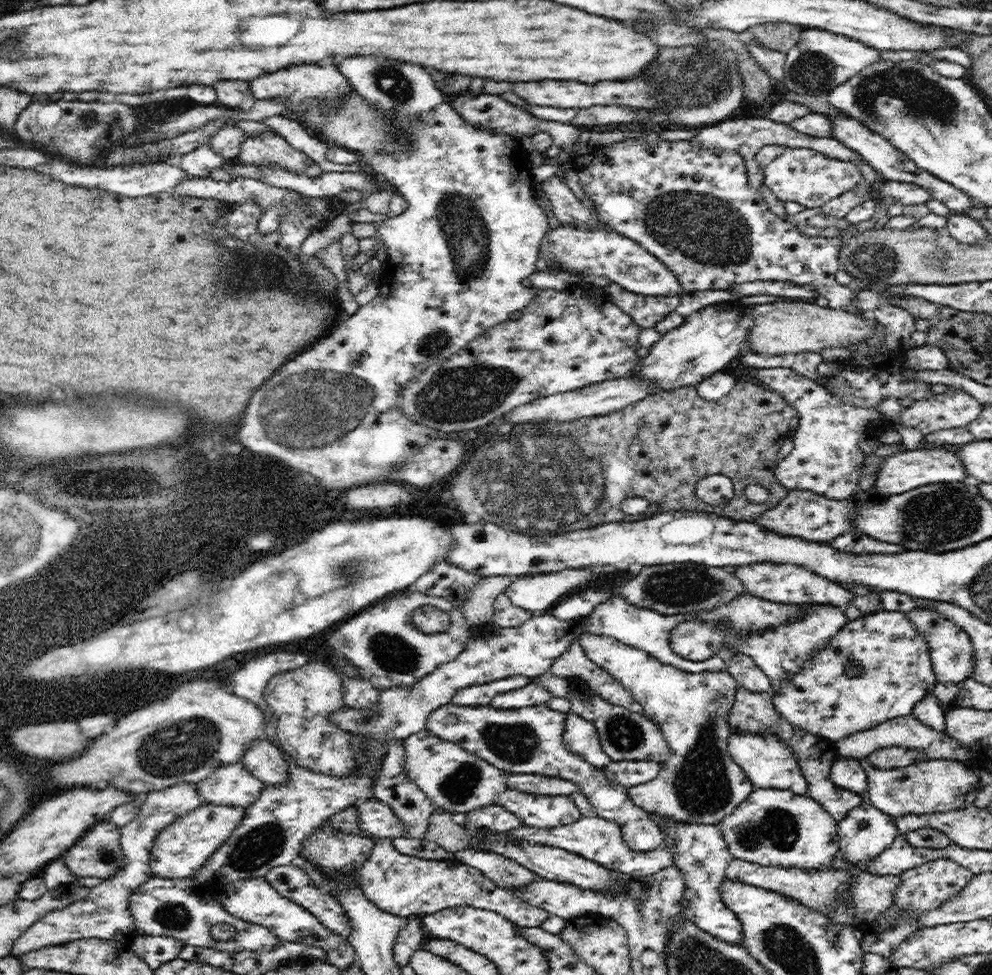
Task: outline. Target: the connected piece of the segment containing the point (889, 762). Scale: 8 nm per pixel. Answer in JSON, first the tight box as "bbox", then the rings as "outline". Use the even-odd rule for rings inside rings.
{"bbox":[868,745,932,768],"outline":[[[898,745],[891,746],[890,748],[876,748],[876,750],[870,752],[868,757],[874,766],[879,766],[880,768],[906,767],[932,759],[921,750]]]}

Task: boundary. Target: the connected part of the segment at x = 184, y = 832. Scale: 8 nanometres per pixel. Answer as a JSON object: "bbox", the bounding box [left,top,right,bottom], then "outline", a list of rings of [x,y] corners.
{"bbox":[150,802,247,879],"outline":[[[207,802],[192,812],[178,817],[156,837],[151,850],[150,868],[154,875],[167,879],[195,876],[211,860],[212,855],[240,828],[247,813],[246,806]]]}

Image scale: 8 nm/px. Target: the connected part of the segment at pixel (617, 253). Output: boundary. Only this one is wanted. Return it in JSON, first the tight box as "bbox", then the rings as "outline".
{"bbox":[542,226,684,296],"outline":[[[561,226],[547,235],[542,244],[542,252],[550,257],[550,262],[563,270],[584,275],[604,275],[617,282],[626,290],[644,296],[676,296],[684,294],[680,279],[667,266],[636,242],[615,231],[585,232]]]}

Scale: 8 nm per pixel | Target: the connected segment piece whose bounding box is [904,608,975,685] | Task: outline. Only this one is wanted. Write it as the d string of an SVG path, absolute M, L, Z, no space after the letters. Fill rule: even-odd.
M912 609L904 612L910 625L916 629L916 633L926 641L928 658L932 663L932 670L936 682L954 682L958 684L972 676L975 669L975 648L972 645L972 637L957 624L942 616L942 614L928 609Z

